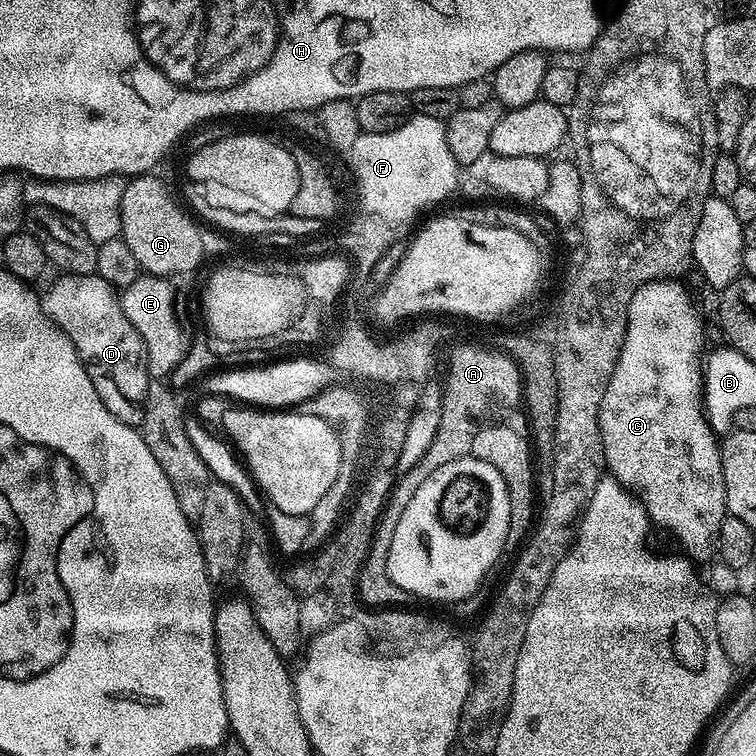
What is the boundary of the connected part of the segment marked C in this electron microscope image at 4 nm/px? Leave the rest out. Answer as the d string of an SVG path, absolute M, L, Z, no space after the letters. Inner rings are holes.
M675 279L651 280L649 284L643 284L630 298L628 307L628 321L626 322L626 332L622 348L616 358L610 382L602 394L600 406L600 433L602 434L602 446L604 447L604 462L611 479L617 480L621 487L636 497L648 515L649 521L656 524L664 532L669 532L674 539L680 543L679 551L687 559L693 562L704 560L708 555L717 551L716 539L720 533L720 527L726 515L726 490L724 489L724 475L722 474L722 458L720 457L721 441L717 433L713 432L708 413L704 410L704 373L702 371L702 353L704 348L704 324L700 321L700 316L696 313L696 308L692 305L692 300L688 297L686 289Z

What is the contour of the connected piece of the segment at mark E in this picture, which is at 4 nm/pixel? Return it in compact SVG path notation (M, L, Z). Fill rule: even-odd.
M140 274L130 282L120 293L120 305L130 318L134 330L144 343L148 359L148 374L152 378L171 377L172 371L182 362L190 340L184 337L184 328L180 325L180 316L176 313L176 292L173 281L162 276Z

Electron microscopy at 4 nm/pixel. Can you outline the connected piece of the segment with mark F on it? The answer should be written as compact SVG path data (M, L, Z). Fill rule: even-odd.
M409 115L404 124L397 126L392 132L366 133L361 132L354 142L350 155L350 163L354 174L359 176L362 193L358 200L370 203L367 208L394 208L400 202L426 202L426 210L432 210L443 202L456 188L456 159L450 154L444 129L445 121L426 118L425 116Z

